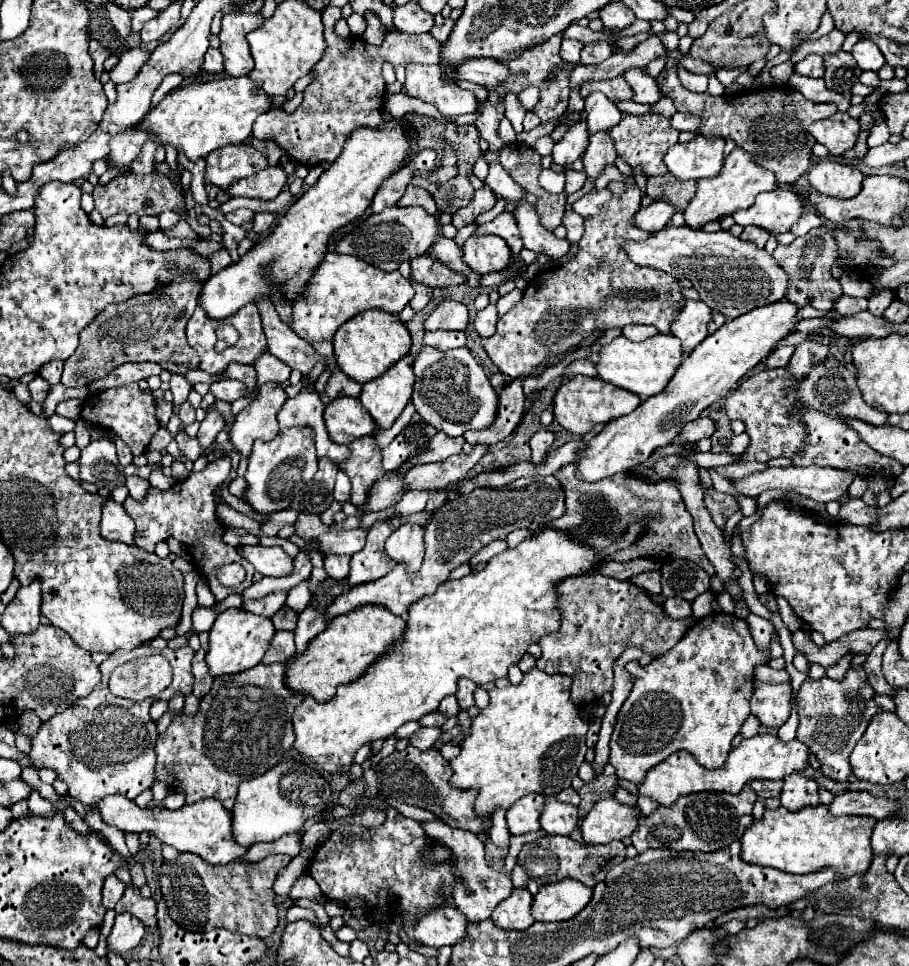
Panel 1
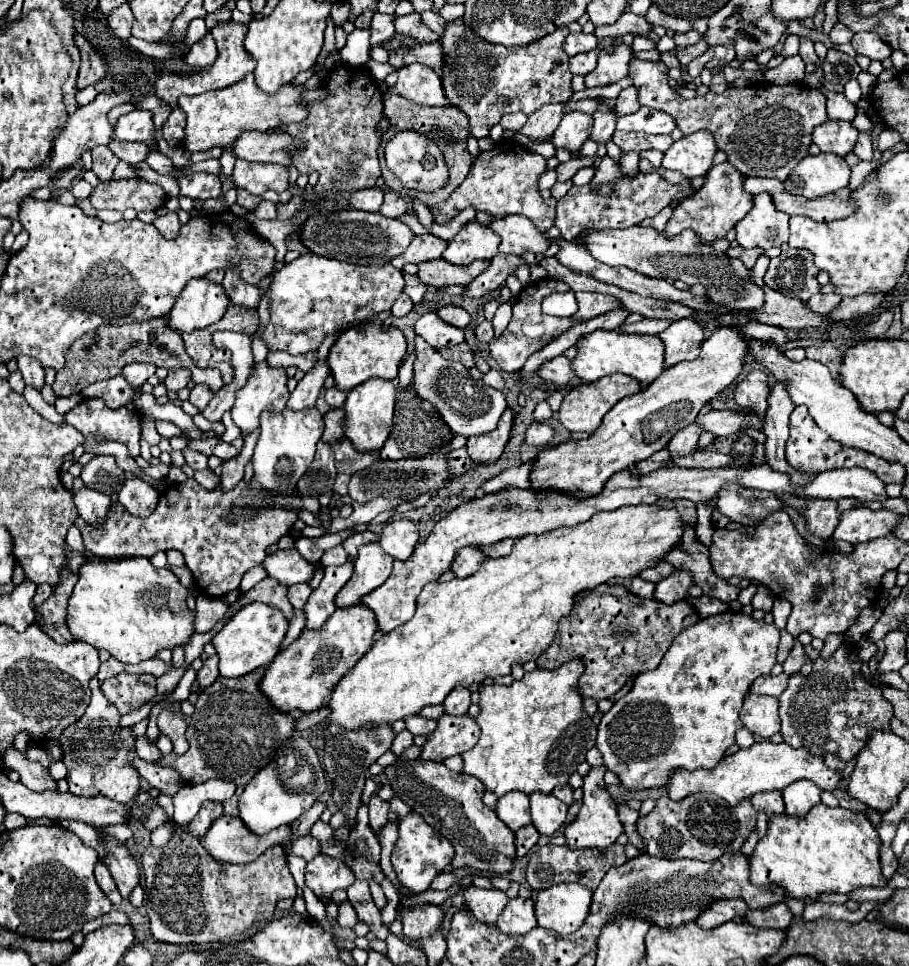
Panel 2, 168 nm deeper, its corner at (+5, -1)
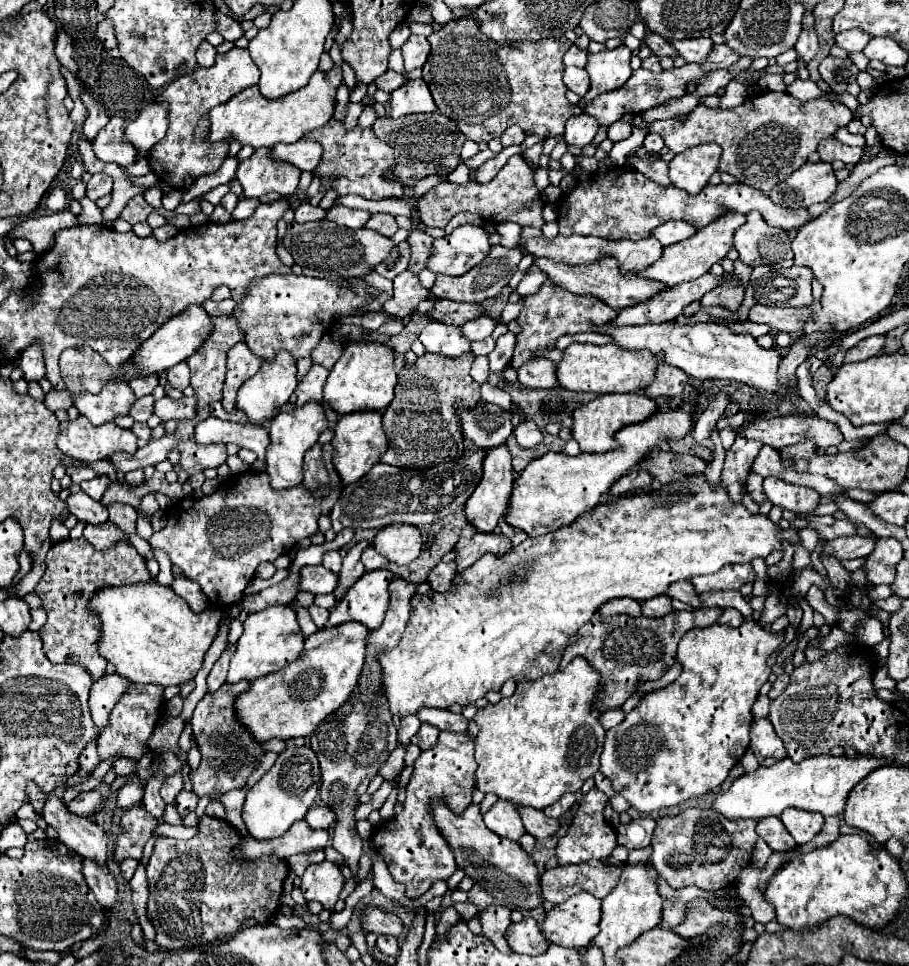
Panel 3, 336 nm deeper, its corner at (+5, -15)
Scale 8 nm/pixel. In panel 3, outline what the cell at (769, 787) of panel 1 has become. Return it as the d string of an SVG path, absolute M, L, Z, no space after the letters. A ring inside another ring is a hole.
M762 818L762 820L758 820L756 832L768 842L768 846L774 852L786 852L786 850L796 846L794 838L790 836L790 832L786 832L786 826L782 824L780 818Z

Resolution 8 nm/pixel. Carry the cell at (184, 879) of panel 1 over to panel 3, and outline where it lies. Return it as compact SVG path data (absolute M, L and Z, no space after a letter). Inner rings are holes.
M206 814L200 818L198 834L190 840L156 838L154 852L146 864L146 914L156 930L156 944L162 950L210 946L236 936L250 918L262 926L272 920L280 906L288 862L276 856L262 856L254 864L234 864L226 852L230 852L238 840L240 834L232 824Z

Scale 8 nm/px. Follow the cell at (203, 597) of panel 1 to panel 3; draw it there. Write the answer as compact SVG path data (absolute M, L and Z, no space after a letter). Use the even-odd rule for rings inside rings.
M268 606L262 612L254 612L244 622L244 632L236 644L236 652L230 660L230 670L226 682L236 684L240 680L258 680L266 674L278 672L286 664L294 662L300 656L304 646L304 638L300 626L296 622L296 612L288 606Z

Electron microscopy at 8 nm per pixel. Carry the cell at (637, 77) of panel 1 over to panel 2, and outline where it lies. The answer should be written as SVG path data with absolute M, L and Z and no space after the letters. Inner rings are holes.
M628 86L626 90L620 92L620 96L616 98L616 116L626 116L626 114L634 114L640 104L638 104L638 96L636 96L636 88Z

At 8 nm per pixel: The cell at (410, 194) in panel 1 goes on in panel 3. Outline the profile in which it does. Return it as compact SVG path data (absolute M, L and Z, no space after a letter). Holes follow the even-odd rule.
M378 212L374 214L368 222L366 222L366 228L372 228L384 236L394 236L396 230L398 230L398 224L396 224L396 218L392 214L384 214L384 212Z

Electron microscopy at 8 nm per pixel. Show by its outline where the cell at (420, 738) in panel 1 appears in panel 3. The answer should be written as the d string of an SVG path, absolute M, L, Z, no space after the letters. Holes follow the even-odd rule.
M398 744L398 746L392 750L390 758L388 758L386 764L380 768L380 774L384 776L384 780L390 780L390 778L394 778L394 776L398 776L398 774L402 772L402 768L404 768L404 754L406 754L406 746L404 746L404 744Z

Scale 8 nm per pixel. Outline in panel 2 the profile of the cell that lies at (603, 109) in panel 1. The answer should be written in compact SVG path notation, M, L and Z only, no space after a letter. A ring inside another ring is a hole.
M640 108L636 114L618 118L618 130L624 132L646 132L646 134L670 134L676 128L674 118L666 112Z

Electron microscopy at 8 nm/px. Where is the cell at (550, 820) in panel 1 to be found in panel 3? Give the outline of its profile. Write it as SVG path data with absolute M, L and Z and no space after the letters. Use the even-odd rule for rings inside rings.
M516 806L520 816L522 816L522 822L524 822L524 828L528 834L532 834L536 840L544 840L544 838L550 838L558 832L560 828L560 822L554 820L554 818L548 818L542 810L536 810L536 808L530 808L530 806Z

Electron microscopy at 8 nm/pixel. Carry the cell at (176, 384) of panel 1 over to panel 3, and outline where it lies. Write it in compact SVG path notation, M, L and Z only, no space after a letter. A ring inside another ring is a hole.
M180 362L178 366L168 370L168 382L176 390L184 390L186 386L190 386L190 370L188 370L186 362Z

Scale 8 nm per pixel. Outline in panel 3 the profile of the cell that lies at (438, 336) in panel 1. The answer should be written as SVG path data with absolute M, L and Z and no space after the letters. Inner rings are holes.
M430 322L420 332L418 338L424 344L426 352L432 352L432 354L456 358L456 356L470 352L470 342L462 336L458 326L448 326L442 322Z

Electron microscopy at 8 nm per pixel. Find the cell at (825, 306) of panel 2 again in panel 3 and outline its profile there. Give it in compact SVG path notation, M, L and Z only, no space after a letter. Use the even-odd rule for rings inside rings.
M756 304L750 314L748 314L748 320L750 322L764 322L768 324L774 332L794 332L794 334L800 334L804 324L808 322L808 318L812 316L814 312L810 308L784 308L784 310L772 310L772 308L766 308L762 304Z

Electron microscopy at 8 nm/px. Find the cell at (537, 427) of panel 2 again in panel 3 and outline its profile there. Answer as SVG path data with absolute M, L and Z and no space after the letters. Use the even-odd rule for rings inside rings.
M520 422L514 430L514 436L522 448L534 448L542 442L542 432L536 428L536 424Z

